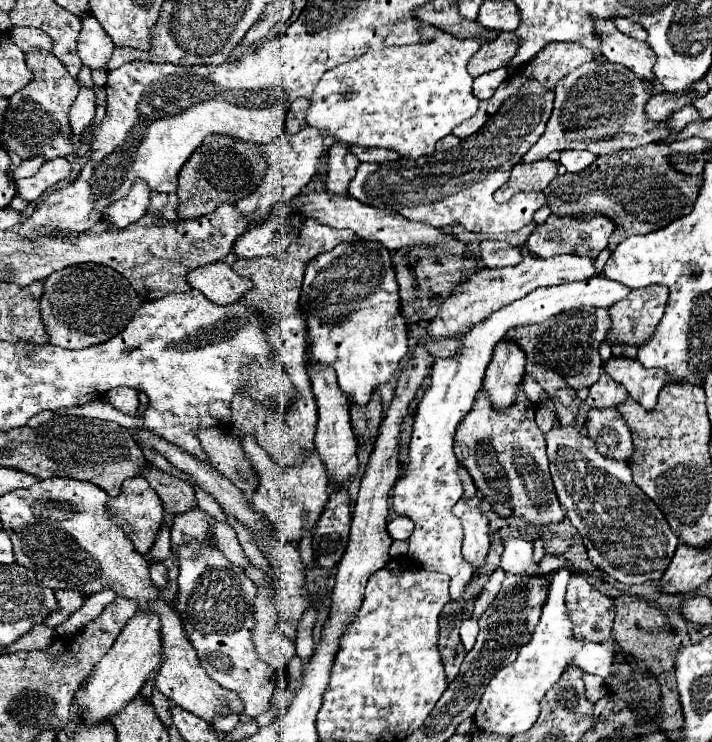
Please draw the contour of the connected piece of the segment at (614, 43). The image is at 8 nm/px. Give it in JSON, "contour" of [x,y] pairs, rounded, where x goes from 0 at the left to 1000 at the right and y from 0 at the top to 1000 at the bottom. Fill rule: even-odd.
{"contour":[[[860,26],[837,28],[837,50],[843,50],[843,74],[854,82],[874,85],[888,93],[902,109],[921,115],[916,90],[921,85],[921,71],[902,55],[893,55],[865,39]]]}

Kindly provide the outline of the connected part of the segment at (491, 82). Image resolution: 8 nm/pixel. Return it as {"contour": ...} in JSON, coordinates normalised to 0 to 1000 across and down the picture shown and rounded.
{"contour":[[[680,98],[674,104],[666,106],[663,112],[663,125],[677,136],[677,133],[688,133],[694,128],[694,123],[699,120],[699,115],[713,104],[713,98]]]}

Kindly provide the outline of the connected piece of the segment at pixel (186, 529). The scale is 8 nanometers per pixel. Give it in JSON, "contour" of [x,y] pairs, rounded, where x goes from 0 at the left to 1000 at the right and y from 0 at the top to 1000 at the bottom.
{"contour":[[[278,683],[267,686],[258,694],[244,694],[242,697],[242,710],[239,710],[239,735],[242,735],[242,751],[247,751],[247,743],[253,735],[272,729],[289,726],[292,716],[292,694]]]}

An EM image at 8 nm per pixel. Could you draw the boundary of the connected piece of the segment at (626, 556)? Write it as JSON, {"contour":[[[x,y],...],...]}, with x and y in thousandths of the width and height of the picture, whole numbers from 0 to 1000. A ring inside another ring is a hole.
{"contour":[[[784,573],[772,578],[767,584],[767,600],[770,600],[772,637],[781,656],[781,667],[795,694],[801,697],[803,708],[817,721],[829,756],[840,767],[846,767],[854,778],[879,788],[902,788],[910,780],[927,780],[941,753],[947,751],[947,743],[952,737],[952,724],[944,718],[933,691],[927,691],[921,678],[899,656],[888,651],[888,632],[882,629],[882,624],[857,621],[857,616],[840,611],[837,597],[809,575]]]}

